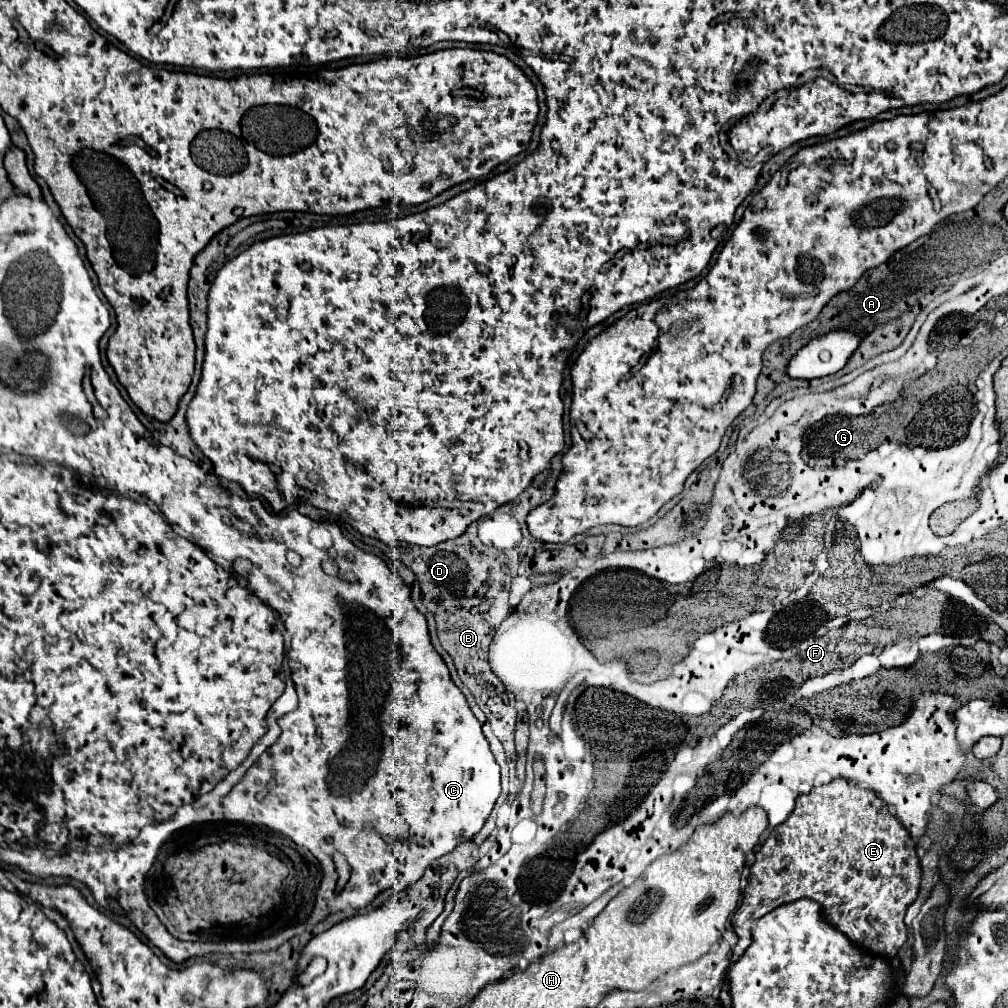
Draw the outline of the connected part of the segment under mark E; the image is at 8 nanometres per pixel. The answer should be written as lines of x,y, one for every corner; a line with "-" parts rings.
837,777
833,779
831,783
827,785
821,785
821,787
813,787
811,793
807,795
799,795
797,797
797,803
795,803
795,809
793,813
787,817
785,823
781,823
779,827
775,827
771,831
771,835
765,839
765,843
761,845
761,849
757,851
757,861
751,865
751,875
747,879
747,887
745,887
745,893
743,893
743,903
739,905
737,913
733,915
731,923
733,923
733,929
735,933
739,935
739,943
733,951
733,959
739,959
739,953
743,953
749,945
751,945
751,923
763,915
767,915
769,911
773,911
775,907
779,907
781,903
791,903
795,899
801,899
801,897
811,897
815,899
821,907
823,907
823,913
827,915
827,921
829,923
835,923
835,927
839,927
849,939
855,939
855,943
859,943
861,947
867,947
867,951
875,951
877,955
887,955
889,959
897,957
897,951
903,947
903,943
907,941
907,931
905,931
905,923
903,923
903,917
907,913
907,907
917,899
919,895
919,885
921,885
921,865
919,865
919,857
915,853
915,843
909,835
909,831
899,823
897,817
893,817
889,811
887,811
887,803
883,803
883,799
879,799
875,795
875,791
871,789
861,789
859,785
851,785
845,777

